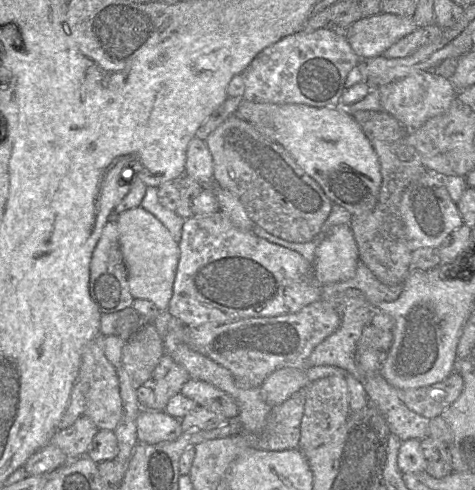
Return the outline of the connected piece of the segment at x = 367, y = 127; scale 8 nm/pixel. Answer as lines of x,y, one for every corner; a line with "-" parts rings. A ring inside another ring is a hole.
359,110
352,113
374,148
380,163
382,183
376,206
367,212
353,215
349,227
353,233
359,261
386,285
402,283
411,270
411,249
400,212
402,195
408,185
426,168
413,145
410,132
384,110

